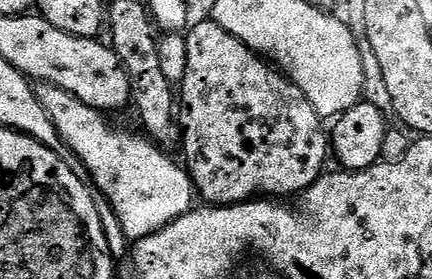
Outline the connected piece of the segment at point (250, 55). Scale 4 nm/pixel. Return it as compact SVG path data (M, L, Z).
M213 21L196 23L189 28L186 35L188 69L184 73L180 84L180 122L182 124L180 151L186 154L184 163L194 180L195 192L201 198L203 195L206 198L203 200L207 204L229 205L231 203L244 203L253 200L255 197L286 197L282 195L294 194L294 196L297 196L299 193L306 191L324 173L325 167L322 166L326 163L326 155L328 159L328 135L325 130L322 132L323 120L316 113L316 109L289 77L283 74L281 70L271 66L263 56L253 51L251 47L244 45L236 37L232 37L232 33L228 33L228 29L220 29L220 25Z

